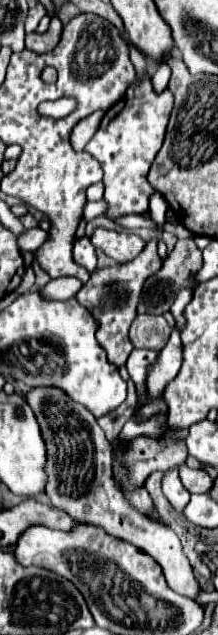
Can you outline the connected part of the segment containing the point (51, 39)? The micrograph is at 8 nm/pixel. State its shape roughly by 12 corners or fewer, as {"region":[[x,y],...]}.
{"region":[[51,18],[45,34],[25,36],[25,48],[51,52],[61,38],[61,20]]}

